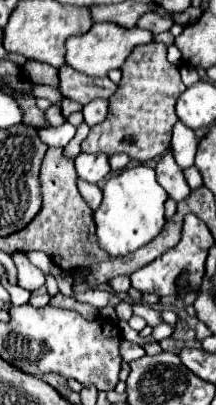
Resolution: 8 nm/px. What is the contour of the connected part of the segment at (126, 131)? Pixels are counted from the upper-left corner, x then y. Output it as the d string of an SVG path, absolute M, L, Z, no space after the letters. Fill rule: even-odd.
M149 42L135 46L125 64L121 66L123 78L119 90L109 98L109 112L101 124L91 126L89 136L81 142L81 152L85 154L129 154L131 160L145 162L153 160L171 144L171 128L177 122L175 102L185 92L179 78L179 70L167 60L167 46Z

